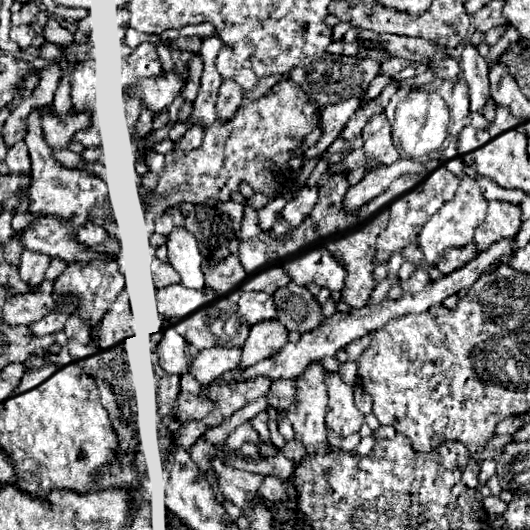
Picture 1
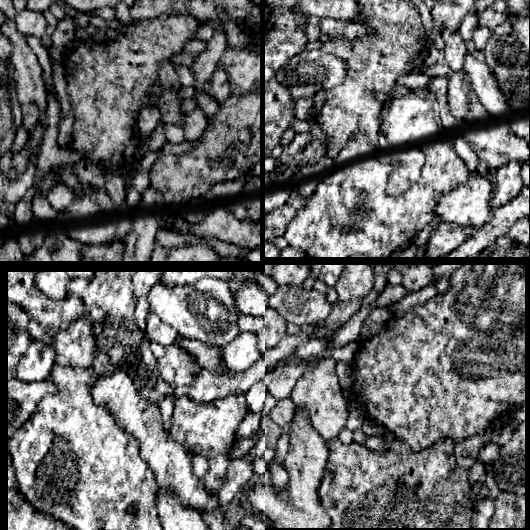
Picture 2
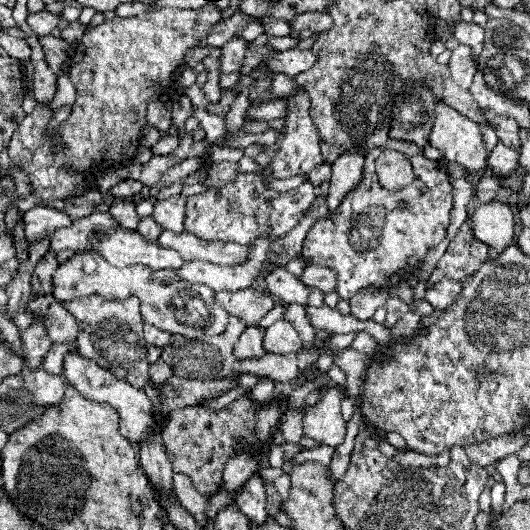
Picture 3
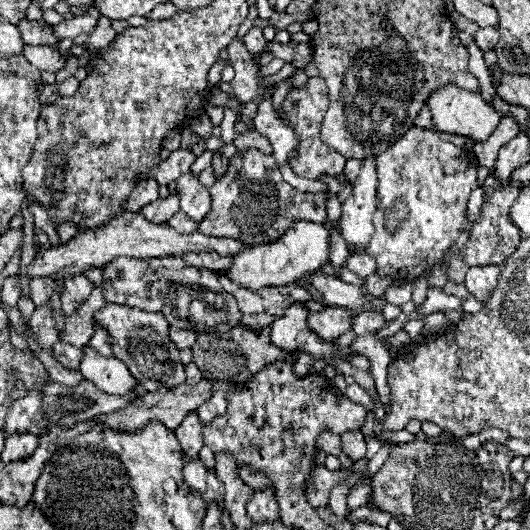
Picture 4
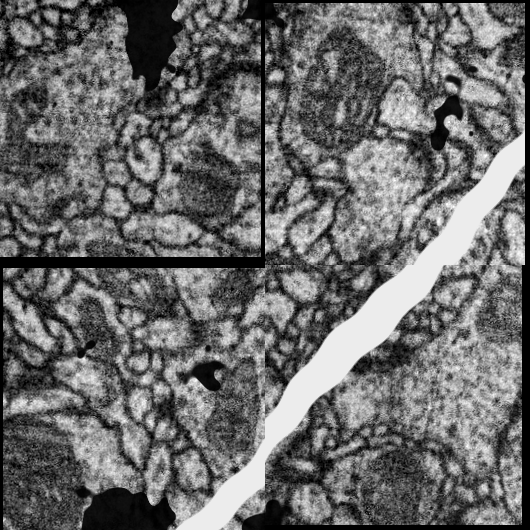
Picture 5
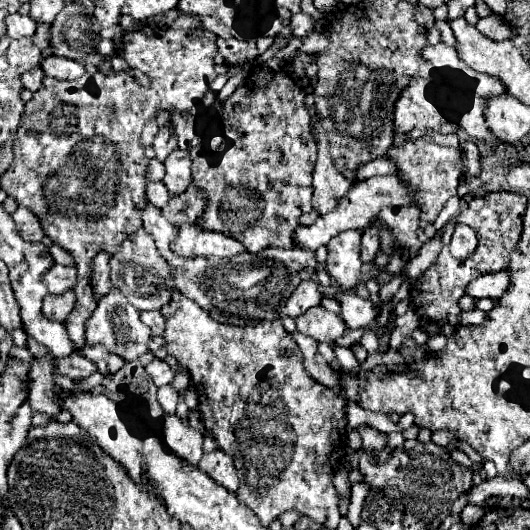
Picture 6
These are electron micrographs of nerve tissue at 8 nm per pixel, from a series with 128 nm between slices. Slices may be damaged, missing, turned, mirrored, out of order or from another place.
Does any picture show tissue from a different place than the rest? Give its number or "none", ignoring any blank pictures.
none

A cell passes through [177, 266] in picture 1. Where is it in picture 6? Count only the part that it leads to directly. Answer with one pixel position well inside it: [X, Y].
[178, 169]

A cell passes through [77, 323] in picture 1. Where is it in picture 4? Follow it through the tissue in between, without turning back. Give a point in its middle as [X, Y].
[69, 357]

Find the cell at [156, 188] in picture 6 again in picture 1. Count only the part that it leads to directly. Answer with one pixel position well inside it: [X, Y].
[90, 236]

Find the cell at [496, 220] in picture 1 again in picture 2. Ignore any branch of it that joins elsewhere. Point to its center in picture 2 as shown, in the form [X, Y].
[508, 184]

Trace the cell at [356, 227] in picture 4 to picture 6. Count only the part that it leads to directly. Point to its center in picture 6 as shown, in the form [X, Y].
[344, 264]

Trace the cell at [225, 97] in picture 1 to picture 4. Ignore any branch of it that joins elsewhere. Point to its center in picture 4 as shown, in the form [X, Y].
[255, 41]

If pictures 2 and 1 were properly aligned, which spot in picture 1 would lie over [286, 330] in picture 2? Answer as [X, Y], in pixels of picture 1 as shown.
[291, 334]

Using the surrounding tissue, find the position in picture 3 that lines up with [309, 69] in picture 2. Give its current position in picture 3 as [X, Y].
[308, 63]

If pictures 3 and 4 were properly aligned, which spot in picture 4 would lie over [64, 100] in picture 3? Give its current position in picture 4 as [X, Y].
[80, 109]

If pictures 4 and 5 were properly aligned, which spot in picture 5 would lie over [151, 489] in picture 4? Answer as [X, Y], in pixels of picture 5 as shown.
[90, 471]

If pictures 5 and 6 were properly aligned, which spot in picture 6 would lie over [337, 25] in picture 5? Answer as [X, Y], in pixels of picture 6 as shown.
[357, 29]

